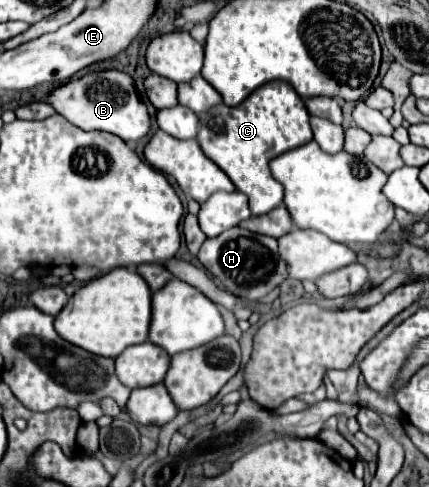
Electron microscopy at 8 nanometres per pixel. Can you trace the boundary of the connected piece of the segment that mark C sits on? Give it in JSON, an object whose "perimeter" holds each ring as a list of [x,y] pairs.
{"perimeter":[[[268,81],[266,85],[250,93],[250,97],[242,101],[242,105],[228,107],[220,103],[210,111],[200,113],[198,119],[200,129],[196,139],[204,155],[214,161],[224,173],[228,173],[236,189],[248,197],[252,215],[264,215],[276,209],[282,203],[284,189],[272,177],[268,161],[284,151],[312,141],[312,129],[308,123],[310,115],[302,97],[292,89],[292,85],[286,81]]]}

